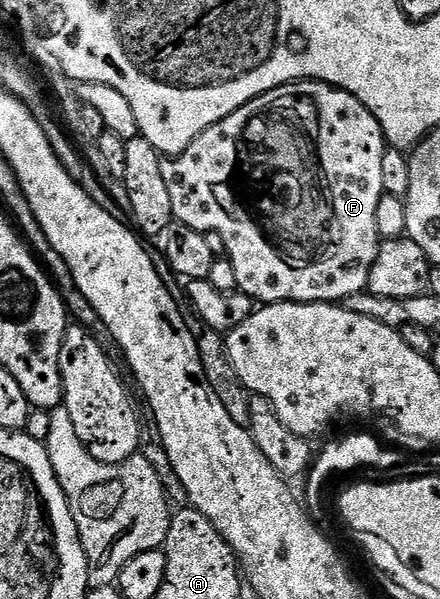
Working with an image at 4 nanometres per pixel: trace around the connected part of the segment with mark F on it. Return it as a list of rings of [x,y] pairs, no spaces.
[[[302,80],[275,88],[234,110],[222,122],[202,130],[182,154],[161,159],[162,178],[166,178],[166,191],[170,194],[172,218],[175,223],[185,224],[202,233],[222,234],[222,242],[227,259],[238,274],[238,289],[250,299],[265,304],[326,304],[346,302],[354,294],[365,291],[372,273],[382,237],[378,230],[378,202],[385,196],[382,186],[382,154],[386,147],[384,131],[380,123],[349,92],[336,88],[333,84],[322,84],[319,80]]]

